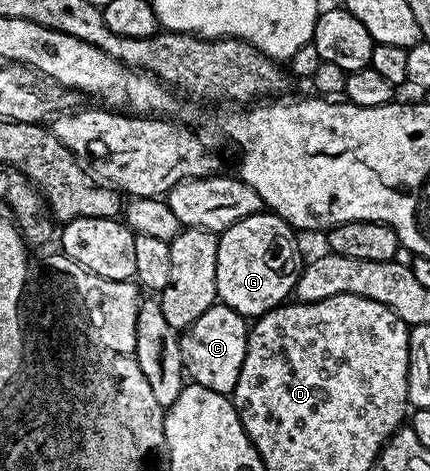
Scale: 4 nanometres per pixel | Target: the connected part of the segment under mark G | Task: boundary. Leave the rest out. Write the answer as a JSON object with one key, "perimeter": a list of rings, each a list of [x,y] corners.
{"perimeter":[[[272,212],[252,214],[227,229],[220,231],[217,240],[217,297],[224,305],[227,305],[242,316],[260,316],[268,310],[273,310],[286,301],[288,294],[294,293],[299,277],[299,265],[297,266],[297,246],[293,243],[295,231],[289,223]]]}

